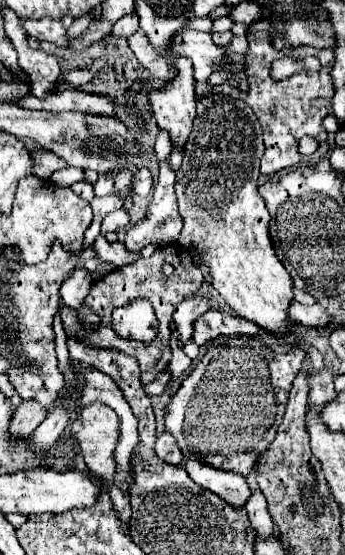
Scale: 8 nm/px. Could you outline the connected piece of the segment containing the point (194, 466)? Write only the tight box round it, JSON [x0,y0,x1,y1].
[184,458,250,508]

